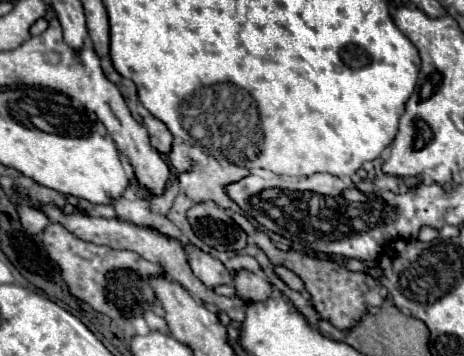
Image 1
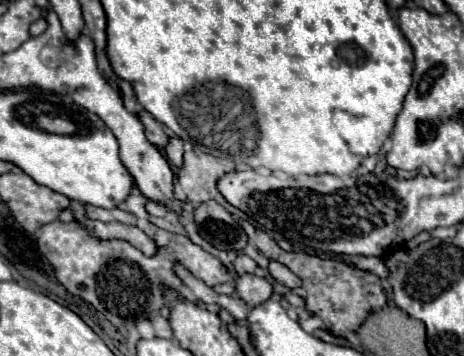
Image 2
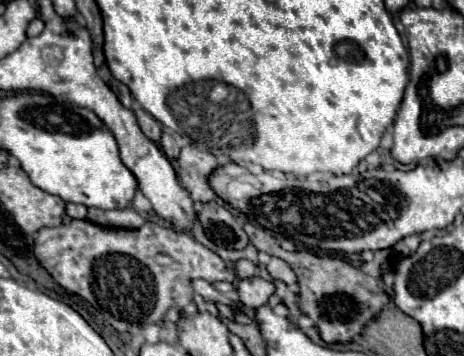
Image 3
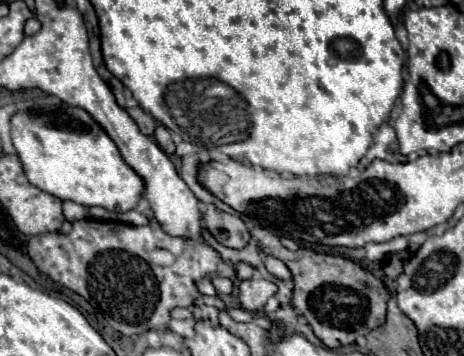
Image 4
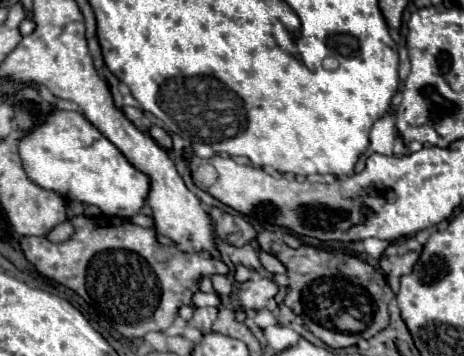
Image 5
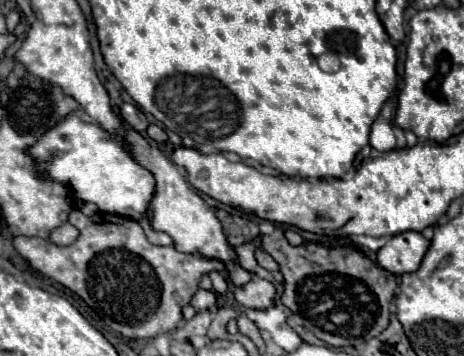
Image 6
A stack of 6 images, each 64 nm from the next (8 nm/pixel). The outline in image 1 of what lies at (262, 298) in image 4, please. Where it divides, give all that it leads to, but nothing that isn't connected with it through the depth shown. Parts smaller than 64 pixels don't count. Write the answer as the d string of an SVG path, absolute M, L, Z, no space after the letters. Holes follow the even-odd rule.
M248 270L236 272L234 288L236 288L236 296L240 296L244 302L266 300L266 298L270 298L270 292L272 292L272 286L268 280L260 278Z

